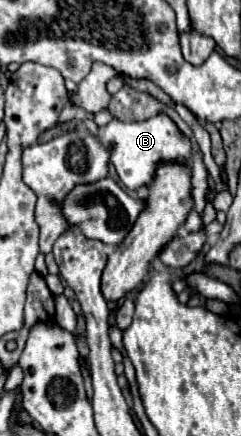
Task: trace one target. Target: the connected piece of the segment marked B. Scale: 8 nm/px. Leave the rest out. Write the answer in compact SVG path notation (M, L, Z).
M158 113L144 121L112 119L108 125L98 127L96 137L100 137L102 145L110 149L110 163L114 165L120 181L132 191L152 181L158 161L188 161L190 159L190 139L178 129L178 125L166 113Z

